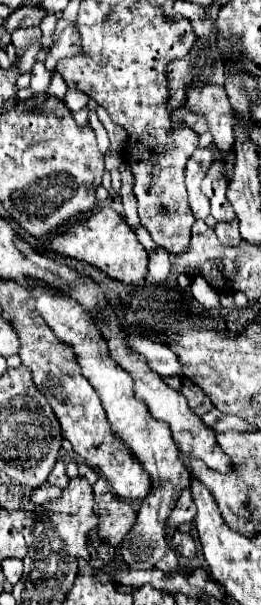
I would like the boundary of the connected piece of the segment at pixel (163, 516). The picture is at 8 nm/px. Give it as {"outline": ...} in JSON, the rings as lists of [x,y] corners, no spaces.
{"outline":[[[28,287],[28,291],[36,301],[36,311],[54,331],[54,335],[74,347],[74,353],[82,367],[82,375],[90,381],[90,385],[102,399],[114,435],[120,437],[132,449],[132,453],[140,459],[144,471],[150,475],[152,489],[140,505],[136,523],[124,539],[124,547],[120,547],[124,563],[130,569],[158,569],[162,573],[178,571],[178,555],[166,541],[166,525],[172,509],[176,507],[180,491],[190,485],[190,473],[178,459],[178,447],[170,435],[170,427],[154,419],[148,407],[140,403],[140,399],[136,399],[134,381],[130,379],[130,373],[118,367],[114,359],[110,359],[106,339],[102,339],[102,333],[98,331],[98,327],[94,327],[94,319],[90,319],[90,313],[86,313],[80,303],[74,303],[74,299],[62,299],[62,295],[50,295],[50,291],[42,291],[42,287]]]}

